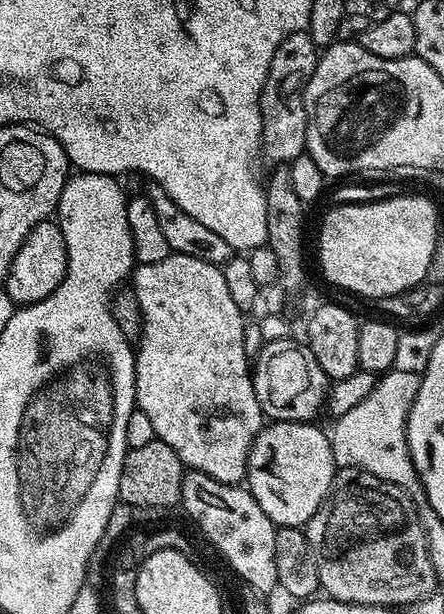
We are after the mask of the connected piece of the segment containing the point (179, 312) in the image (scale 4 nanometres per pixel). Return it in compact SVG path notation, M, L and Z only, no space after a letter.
M170 253L150 263L137 263L131 272L131 289L141 310L141 338L135 347L136 410L151 417L155 436L171 445L191 471L207 473L215 481L240 484L249 469L249 450L263 426L259 397L255 397L251 359L244 353L246 316L223 281L221 267Z

